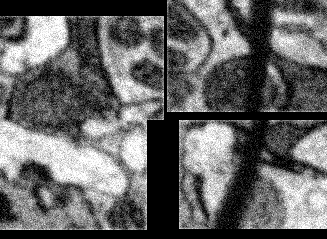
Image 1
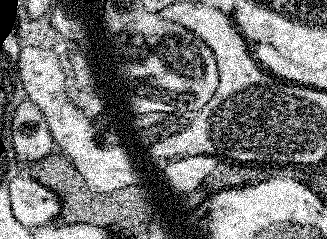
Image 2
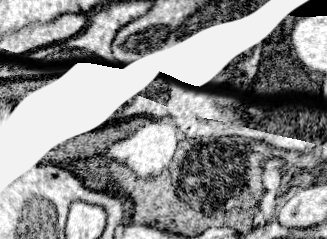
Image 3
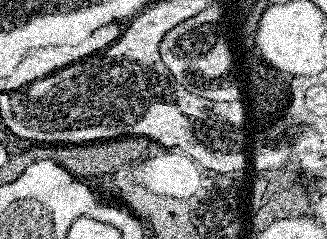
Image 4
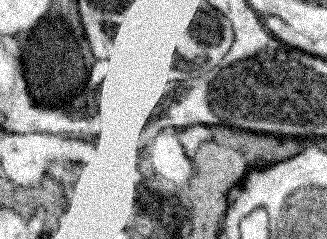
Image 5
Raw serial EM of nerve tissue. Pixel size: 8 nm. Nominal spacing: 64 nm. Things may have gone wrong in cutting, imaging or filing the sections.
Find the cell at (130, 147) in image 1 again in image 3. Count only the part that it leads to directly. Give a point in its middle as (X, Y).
(153, 147)

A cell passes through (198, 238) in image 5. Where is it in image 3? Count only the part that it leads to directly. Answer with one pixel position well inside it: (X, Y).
(155, 206)

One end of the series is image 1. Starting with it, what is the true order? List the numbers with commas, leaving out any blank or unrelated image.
1, 2, 5, 4, 3

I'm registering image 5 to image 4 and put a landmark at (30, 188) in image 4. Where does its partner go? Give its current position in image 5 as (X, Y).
(319, 179)

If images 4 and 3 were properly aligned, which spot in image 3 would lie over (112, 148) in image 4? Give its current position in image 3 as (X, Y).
(109, 131)

